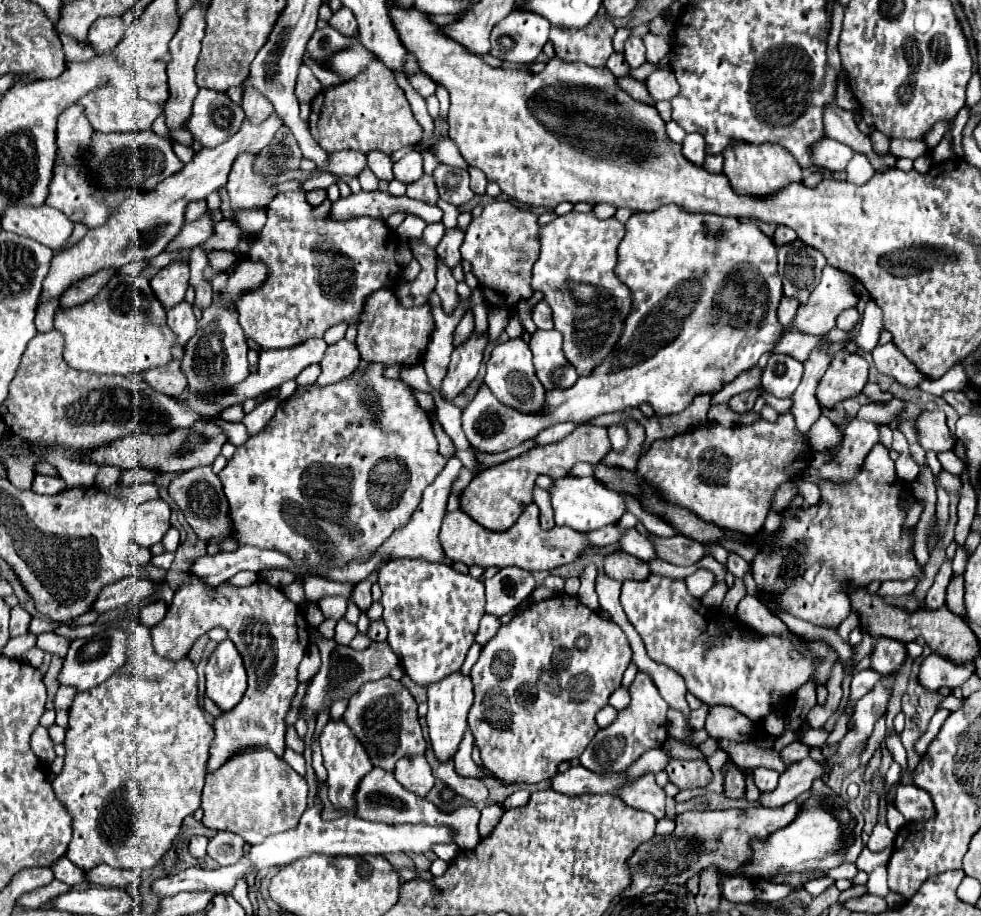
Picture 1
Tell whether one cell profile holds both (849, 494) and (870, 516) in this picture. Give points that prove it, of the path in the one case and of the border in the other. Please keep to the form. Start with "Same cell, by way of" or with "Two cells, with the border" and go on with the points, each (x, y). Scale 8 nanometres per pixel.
Same cell, by way of (864, 502)

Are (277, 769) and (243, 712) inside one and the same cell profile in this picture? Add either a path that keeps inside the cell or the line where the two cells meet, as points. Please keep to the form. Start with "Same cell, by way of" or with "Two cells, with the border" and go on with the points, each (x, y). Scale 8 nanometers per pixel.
Two cells, with the border (227, 762), (238, 755), (242, 755), (242, 753), (258, 750), (259, 748), (274, 752), (275, 756), (282, 758)

